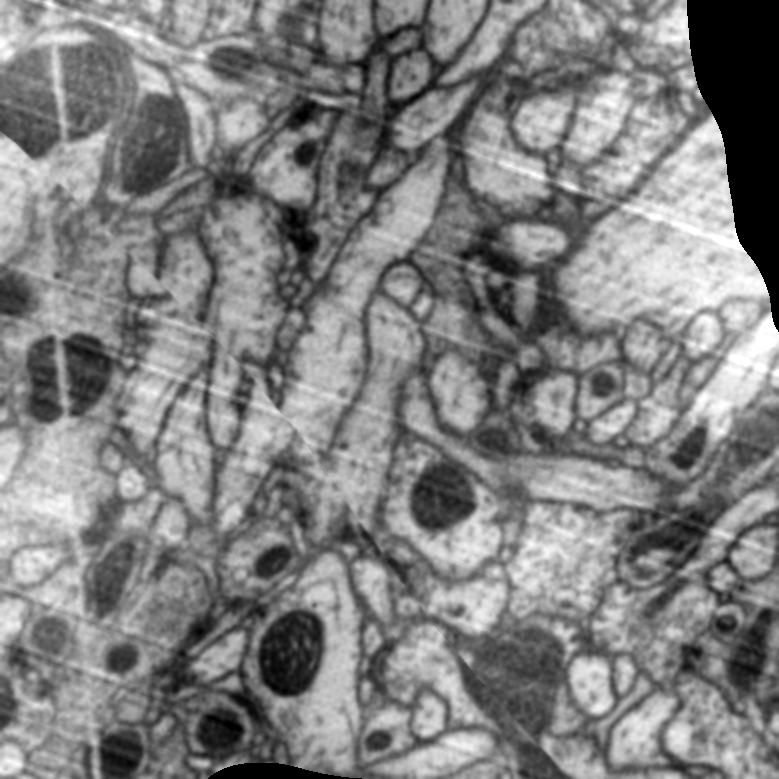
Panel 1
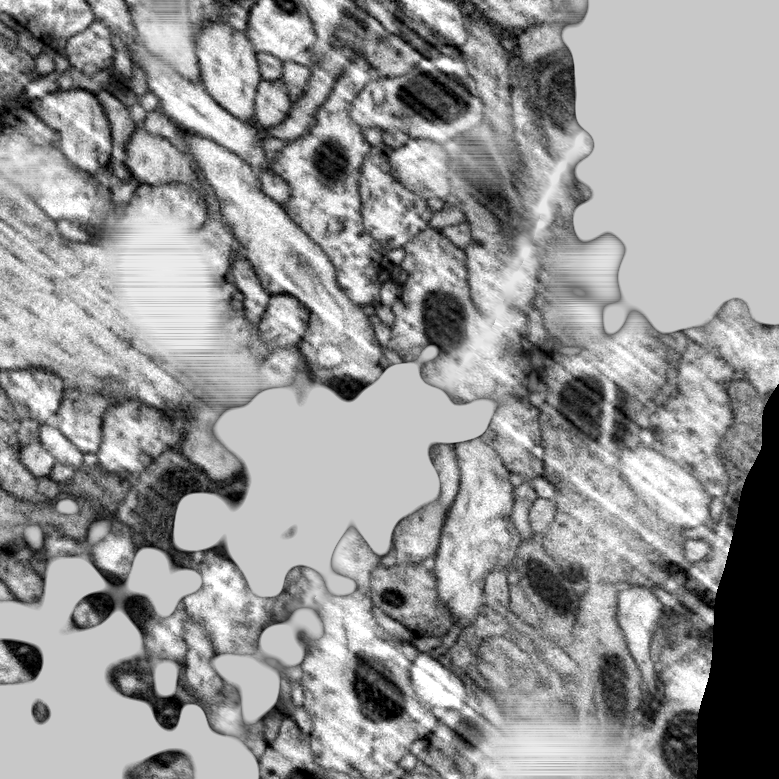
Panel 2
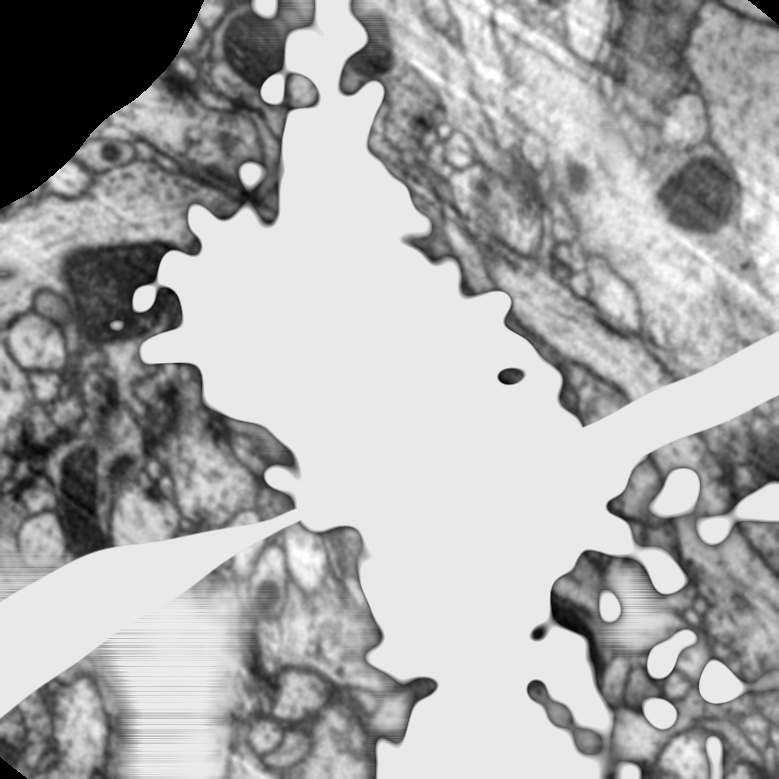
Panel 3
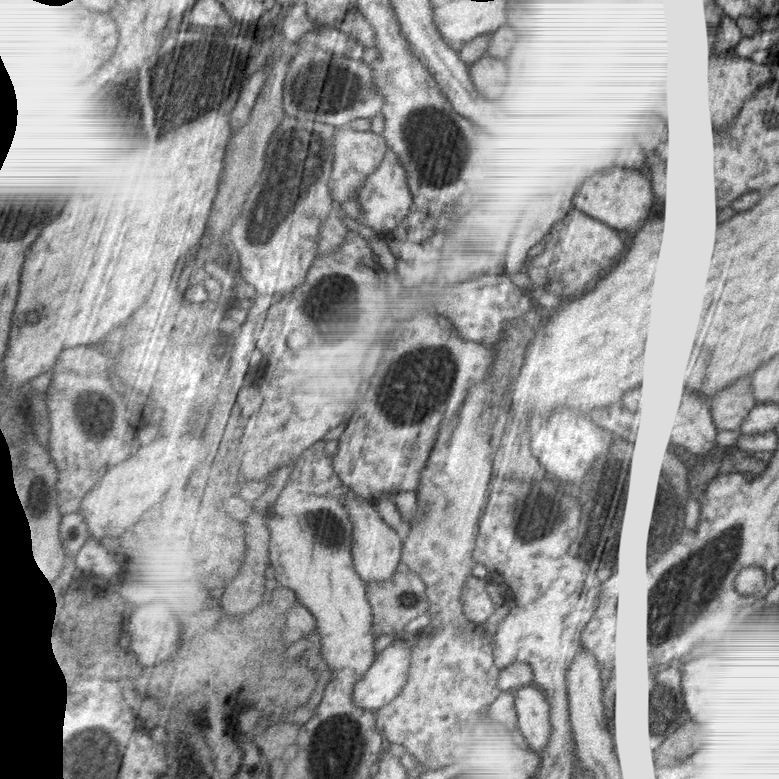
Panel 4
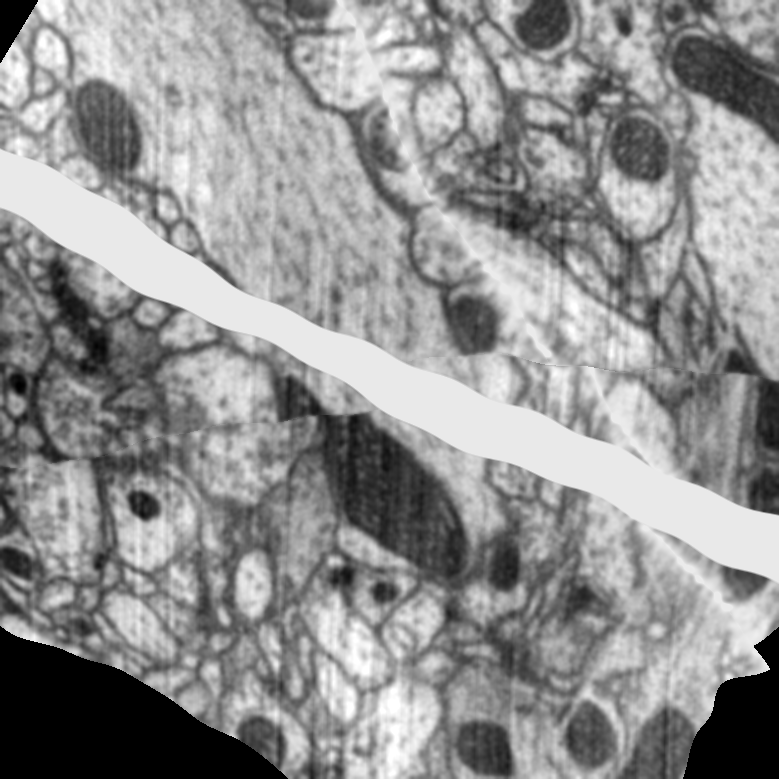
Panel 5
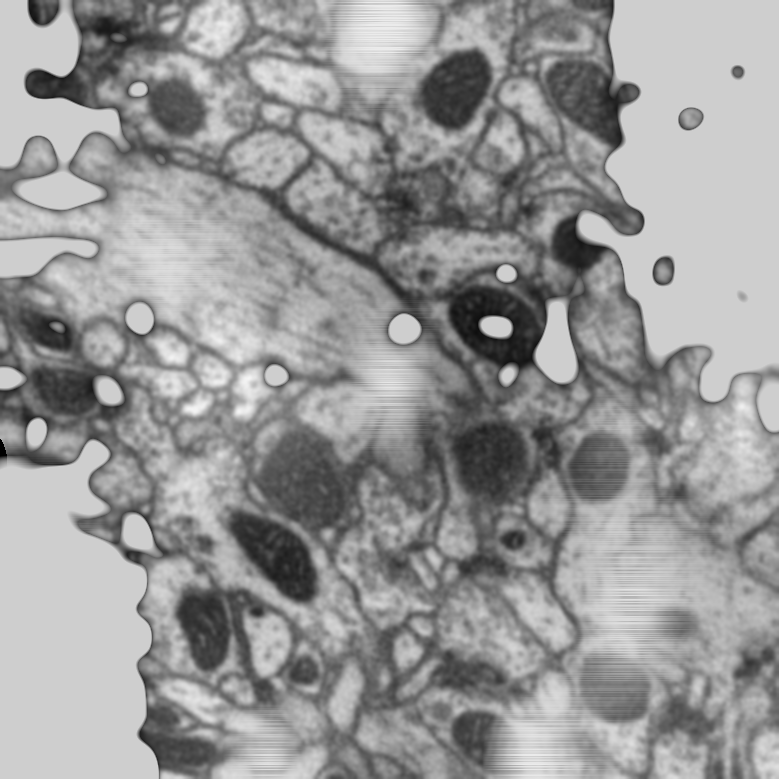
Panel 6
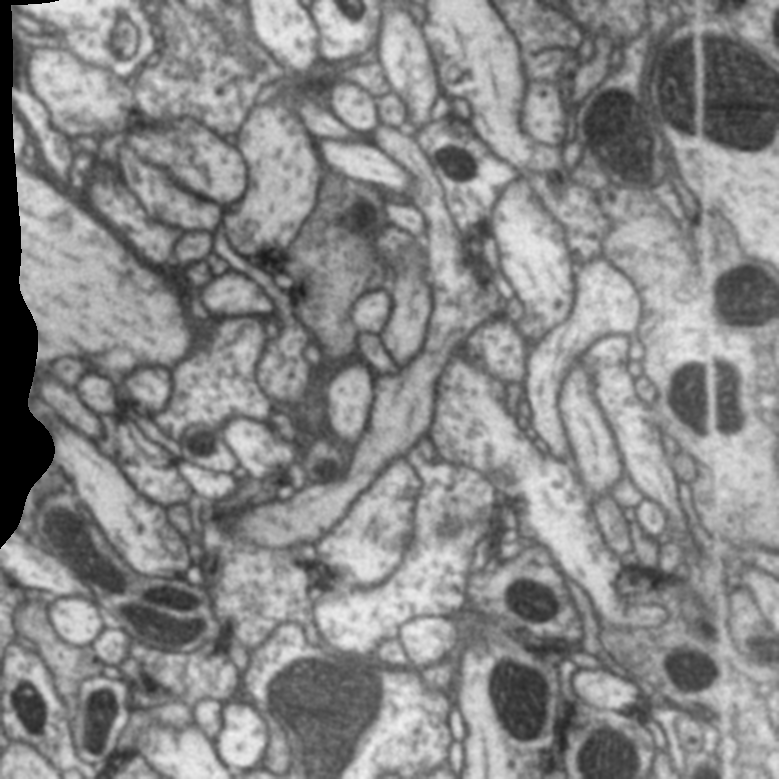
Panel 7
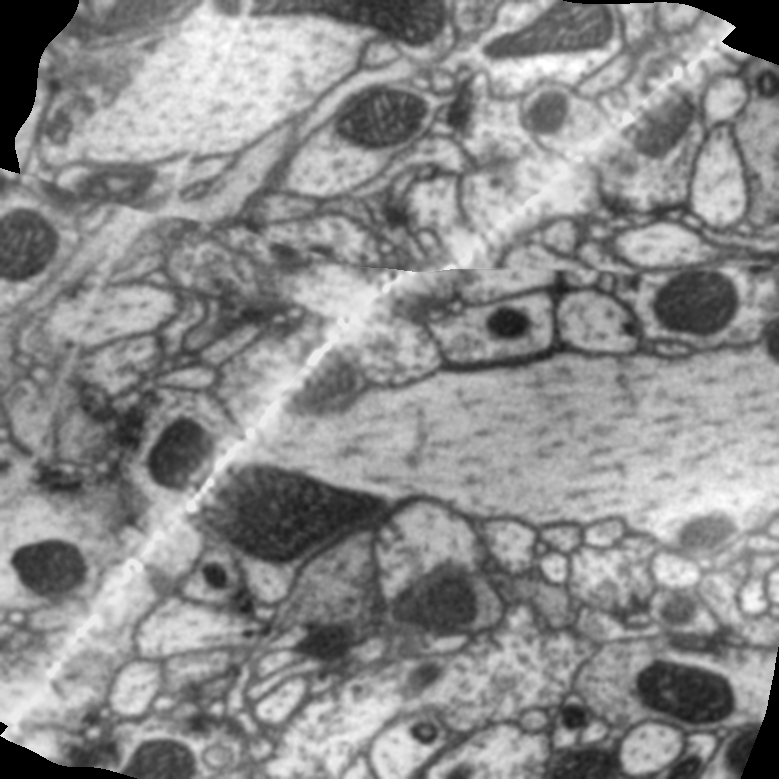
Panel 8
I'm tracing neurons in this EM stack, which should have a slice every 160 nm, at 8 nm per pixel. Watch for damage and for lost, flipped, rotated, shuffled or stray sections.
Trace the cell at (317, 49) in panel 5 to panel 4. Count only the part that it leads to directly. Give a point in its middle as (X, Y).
(622, 199)

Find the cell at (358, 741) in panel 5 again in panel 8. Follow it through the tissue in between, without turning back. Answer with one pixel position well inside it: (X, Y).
(179, 442)

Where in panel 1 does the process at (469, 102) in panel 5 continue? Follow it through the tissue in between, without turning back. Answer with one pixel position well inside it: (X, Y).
(454, 11)

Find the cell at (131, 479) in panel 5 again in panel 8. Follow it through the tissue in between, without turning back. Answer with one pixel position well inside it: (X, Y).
(402, 750)

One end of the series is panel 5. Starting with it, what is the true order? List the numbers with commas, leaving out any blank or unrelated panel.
5, 8, 6, 4, 2, 1, 7, 3

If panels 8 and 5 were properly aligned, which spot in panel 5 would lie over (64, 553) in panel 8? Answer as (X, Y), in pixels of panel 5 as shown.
(488, 725)

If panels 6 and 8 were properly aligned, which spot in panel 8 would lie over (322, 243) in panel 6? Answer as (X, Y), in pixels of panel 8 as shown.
(505, 373)

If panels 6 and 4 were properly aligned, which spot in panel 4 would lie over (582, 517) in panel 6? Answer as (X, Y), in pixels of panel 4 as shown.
(349, 582)

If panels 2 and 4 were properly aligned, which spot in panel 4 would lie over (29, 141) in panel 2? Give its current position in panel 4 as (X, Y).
(776, 120)

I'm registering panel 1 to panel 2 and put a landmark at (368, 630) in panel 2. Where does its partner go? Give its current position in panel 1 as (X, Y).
(302, 591)

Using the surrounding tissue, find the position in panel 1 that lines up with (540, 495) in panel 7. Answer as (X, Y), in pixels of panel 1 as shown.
(244, 456)

